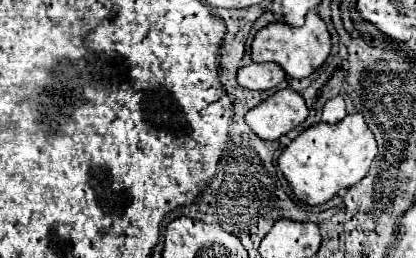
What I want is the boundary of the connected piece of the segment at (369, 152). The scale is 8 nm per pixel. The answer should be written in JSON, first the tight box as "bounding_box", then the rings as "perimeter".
{"bounding_box":[279,114,377,206],"perimeter":[[[349,114],[337,124],[315,124],[303,130],[279,156],[279,168],[287,178],[293,194],[309,204],[321,206],[339,190],[351,188],[369,172],[377,156],[377,142],[361,114]]]}

